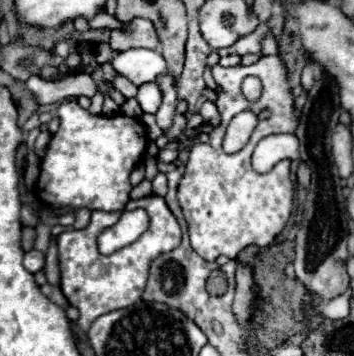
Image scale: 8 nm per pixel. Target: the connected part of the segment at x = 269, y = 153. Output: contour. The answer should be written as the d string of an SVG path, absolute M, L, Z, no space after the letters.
M267 135L253 151L251 165L257 173L271 171L281 159L299 159L299 143L295 135Z

